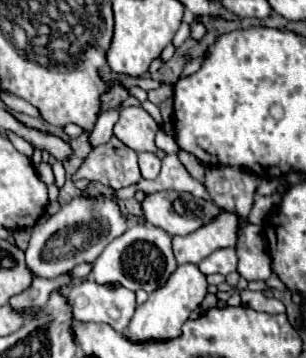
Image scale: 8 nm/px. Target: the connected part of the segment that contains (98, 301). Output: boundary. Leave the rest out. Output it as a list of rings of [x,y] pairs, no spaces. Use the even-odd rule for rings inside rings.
[[[83,279],[79,283],[73,283],[73,287],[69,287],[67,299],[73,307],[75,321],[109,323],[119,333],[127,329],[127,323],[131,321],[135,313],[135,293],[127,291],[125,287],[119,287],[119,283],[111,283],[111,287],[103,287],[101,283],[95,283],[93,279]]]

